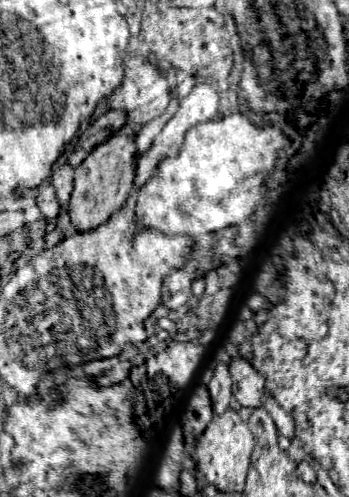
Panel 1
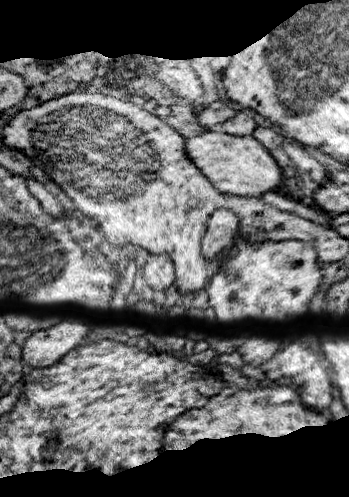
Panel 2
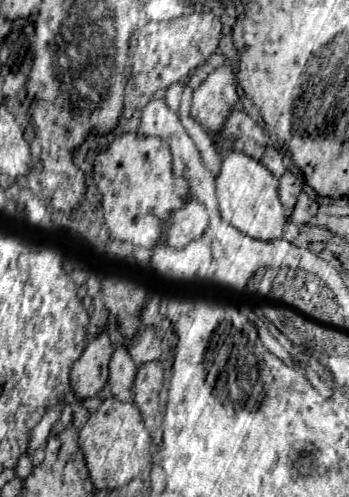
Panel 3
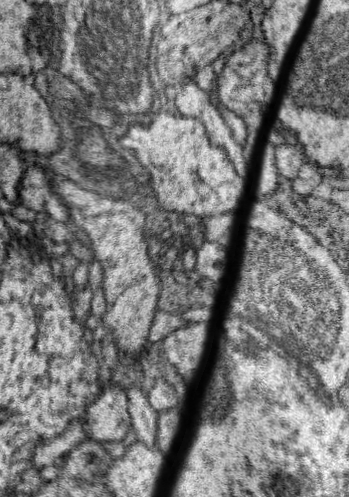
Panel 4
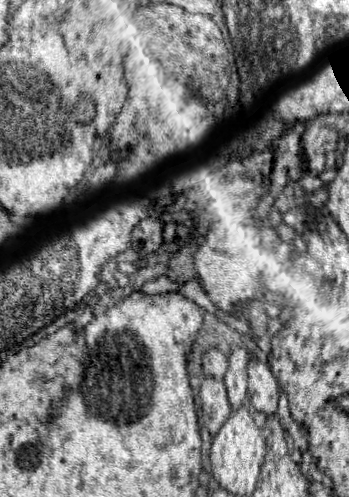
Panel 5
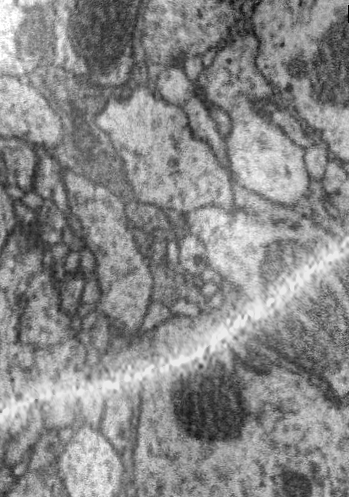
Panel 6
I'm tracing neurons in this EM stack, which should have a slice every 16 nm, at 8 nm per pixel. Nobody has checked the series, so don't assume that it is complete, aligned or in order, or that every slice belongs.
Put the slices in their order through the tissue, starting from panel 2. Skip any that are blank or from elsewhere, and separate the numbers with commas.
2, 3, 1, 4, 6, 5

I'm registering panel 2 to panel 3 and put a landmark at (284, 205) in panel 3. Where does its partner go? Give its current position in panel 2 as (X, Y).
(224, 130)

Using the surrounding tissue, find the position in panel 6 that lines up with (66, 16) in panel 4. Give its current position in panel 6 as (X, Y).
(58, 9)

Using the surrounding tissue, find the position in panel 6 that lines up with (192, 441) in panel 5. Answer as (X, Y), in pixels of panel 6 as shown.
(142, 454)

